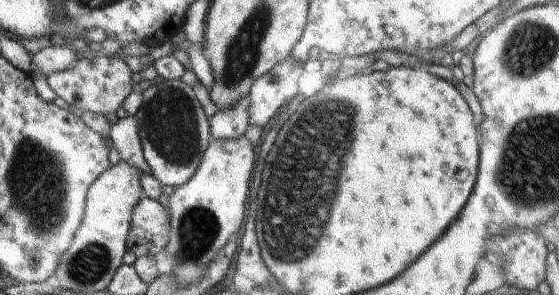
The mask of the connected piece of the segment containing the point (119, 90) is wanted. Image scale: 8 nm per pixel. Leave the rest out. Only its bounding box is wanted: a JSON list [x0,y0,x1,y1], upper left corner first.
[47,54,132,114]

